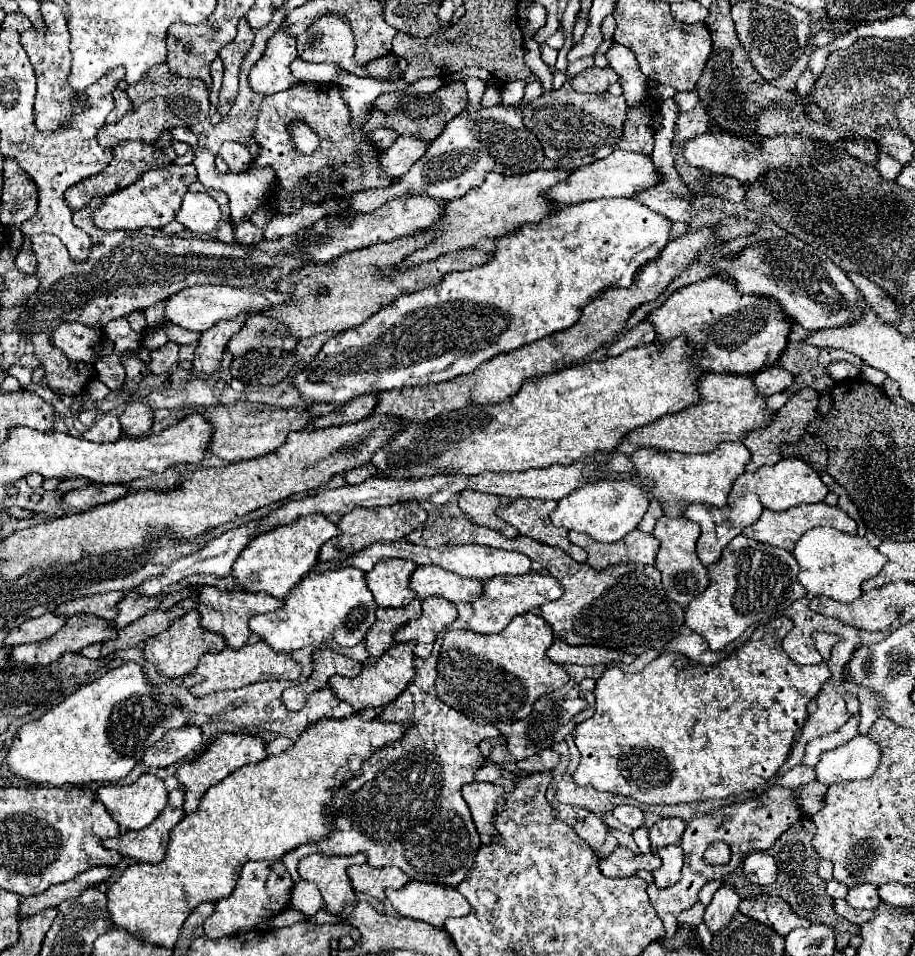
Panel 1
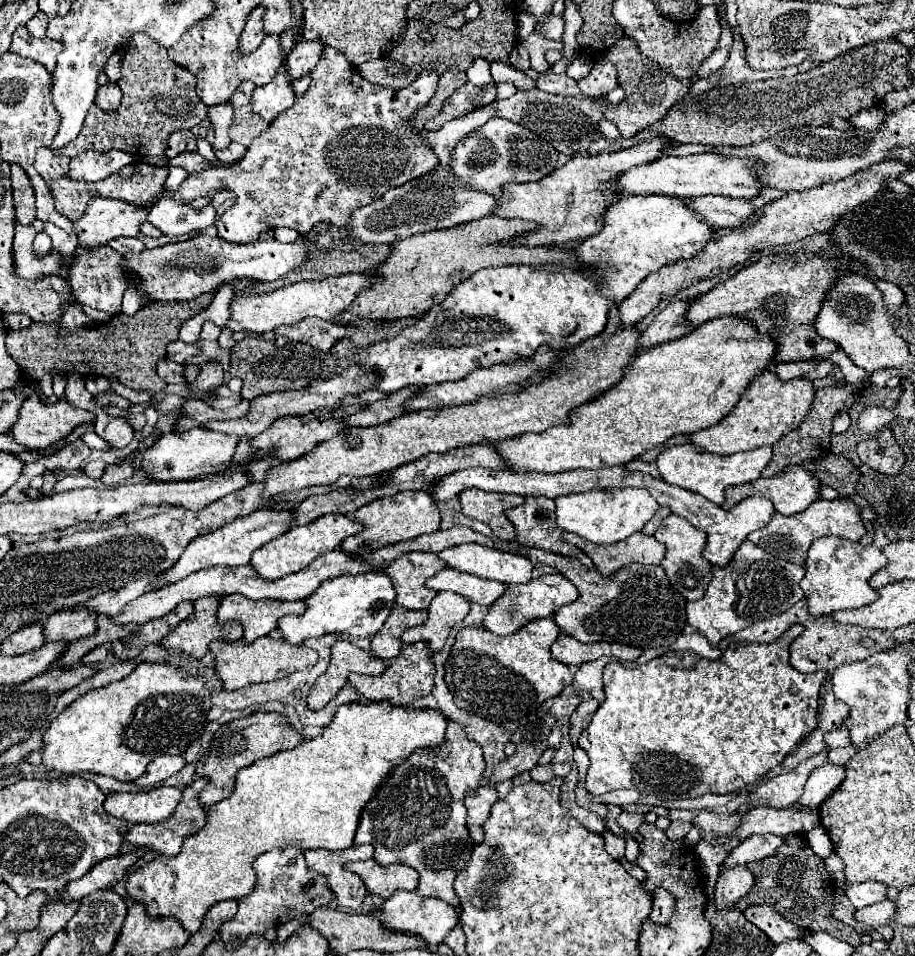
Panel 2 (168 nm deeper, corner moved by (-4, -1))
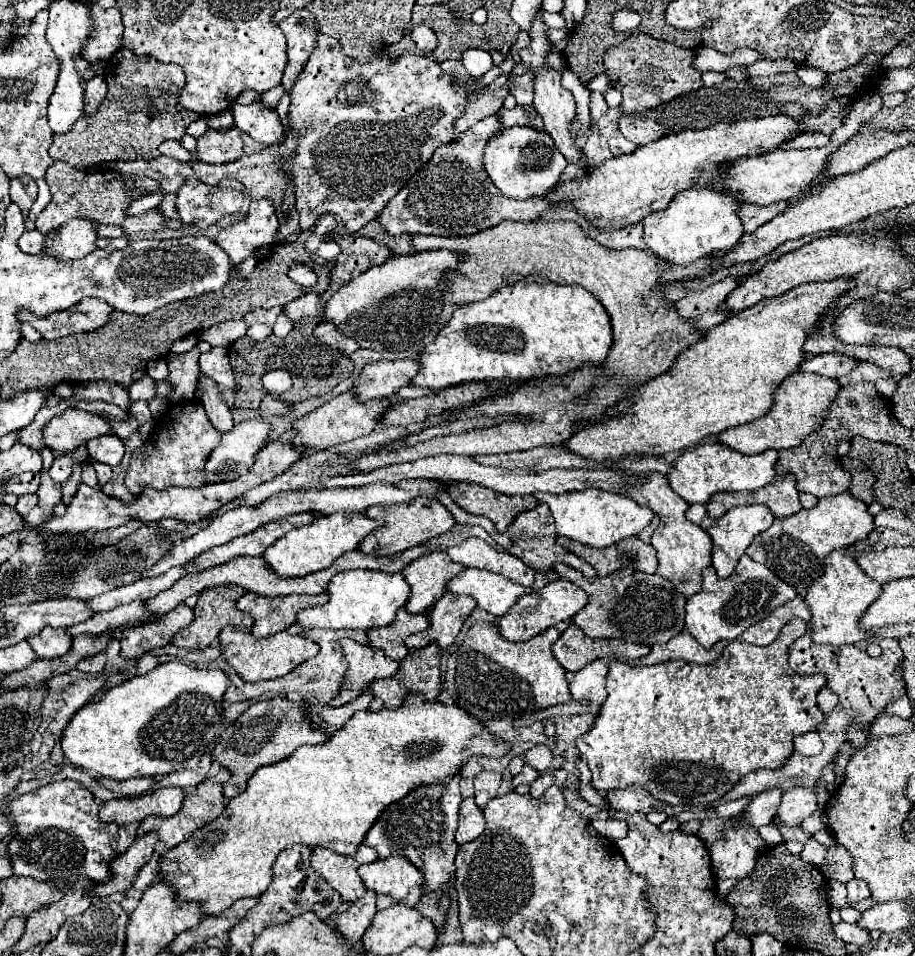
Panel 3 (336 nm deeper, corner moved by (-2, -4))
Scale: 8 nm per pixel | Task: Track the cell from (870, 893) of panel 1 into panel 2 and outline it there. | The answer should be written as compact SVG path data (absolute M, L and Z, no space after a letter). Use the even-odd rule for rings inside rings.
M863 882L863 884L847 886L845 896L859 910L859 908L871 906L875 902L883 902L885 900L885 892L887 892L887 886L883 886L881 882Z

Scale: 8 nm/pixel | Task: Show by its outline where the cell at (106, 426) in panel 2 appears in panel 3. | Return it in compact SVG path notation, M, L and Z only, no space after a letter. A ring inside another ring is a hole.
M117 435L113 437L97 437L93 441L87 441L87 451L89 451L89 463L105 463L109 467L115 467L123 459L123 443Z

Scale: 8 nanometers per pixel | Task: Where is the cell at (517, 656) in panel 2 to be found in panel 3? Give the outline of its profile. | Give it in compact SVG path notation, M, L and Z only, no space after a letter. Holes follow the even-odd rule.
M475 623L461 647L449 655L447 659L447 671L445 671L445 689L451 691L455 705L471 713L473 717L487 721L487 719L519 719L525 713L533 713L557 703L569 701L569 683L565 677L565 669L559 665L559 661L551 653L551 645L559 639L559 631L547 629L545 633L523 641L523 643L511 643L505 637L499 635L499 629L493 623Z

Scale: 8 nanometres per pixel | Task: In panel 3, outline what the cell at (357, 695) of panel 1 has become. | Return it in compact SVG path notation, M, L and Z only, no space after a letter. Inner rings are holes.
M433 641L423 649L415 649L411 651L403 661L401 661L401 669L397 671L397 675L389 677L389 679L379 679L373 681L371 691L377 699L381 699L385 703L387 709L397 709L403 705L405 697L411 693L423 693L429 701L435 701L437 695L441 693L441 669L439 669L439 657L441 657L441 647Z

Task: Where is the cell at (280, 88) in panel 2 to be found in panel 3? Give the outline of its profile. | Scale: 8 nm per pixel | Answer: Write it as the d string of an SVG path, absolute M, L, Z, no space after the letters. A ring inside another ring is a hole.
M239 103L231 109L235 127L247 133L251 139L255 139L261 145L275 145L285 141L283 127L279 123L277 113L269 113L267 109L261 109L261 103L253 103L251 107L243 107Z

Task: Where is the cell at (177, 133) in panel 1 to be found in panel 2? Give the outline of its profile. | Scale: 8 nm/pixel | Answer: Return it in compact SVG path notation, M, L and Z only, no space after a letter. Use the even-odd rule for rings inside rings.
M179 130L179 132L171 134L165 154L169 158L175 158L179 152L195 152L195 150L197 150L195 134L191 130Z

